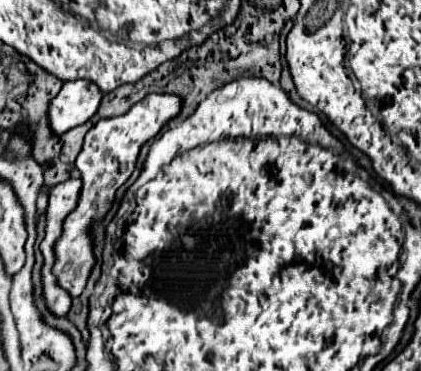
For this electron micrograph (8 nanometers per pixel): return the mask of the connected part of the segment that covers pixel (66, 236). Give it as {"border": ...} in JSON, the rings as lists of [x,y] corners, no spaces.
{"border":[[[146,95],[142,101],[138,101],[128,113],[112,119],[100,119],[84,137],[82,151],[76,157],[76,169],[80,171],[82,189],[78,205],[62,225],[62,235],[58,237],[54,245],[54,265],[52,273],[62,289],[70,293],[70,297],[78,297],[88,281],[88,275],[94,267],[94,255],[92,255],[92,241],[88,237],[88,227],[94,219],[102,219],[108,209],[112,207],[114,193],[120,185],[126,183],[126,179],[132,175],[136,167],[136,159],[140,153],[140,147],[154,137],[172,117],[180,113],[182,101],[176,95]]]}

